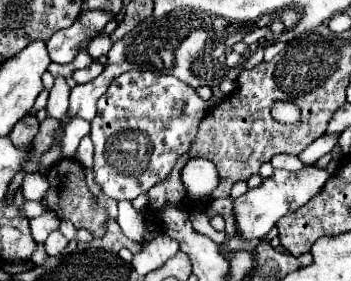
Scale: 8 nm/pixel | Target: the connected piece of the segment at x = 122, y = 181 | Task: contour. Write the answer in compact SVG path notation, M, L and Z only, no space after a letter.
M148 70L124 72L116 82L112 82L106 94L98 100L98 112L92 120L92 144L94 144L94 178L102 192L114 200L134 200L146 194L152 186L166 180L176 164L176 160L186 154L196 138L202 118L208 114L210 104L204 102L196 90L174 76L152 74Z

